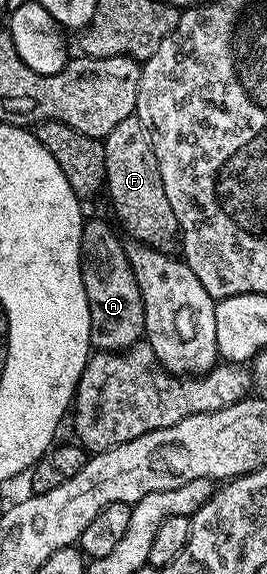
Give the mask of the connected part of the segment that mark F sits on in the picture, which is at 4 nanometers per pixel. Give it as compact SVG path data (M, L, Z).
M136 115L123 119L115 131L103 138L105 149L104 184L108 187L113 205L121 221L134 240L162 251L179 237L179 226L171 203L167 203L167 191L163 191L163 179L159 175L159 163L153 154L153 145L145 125Z

